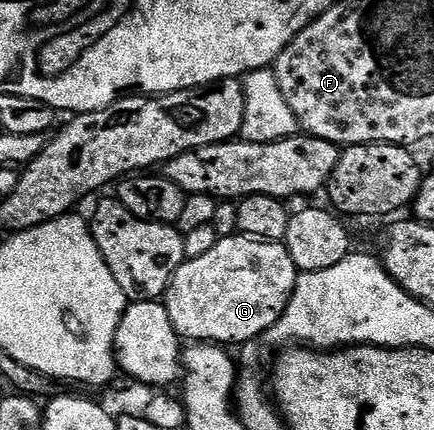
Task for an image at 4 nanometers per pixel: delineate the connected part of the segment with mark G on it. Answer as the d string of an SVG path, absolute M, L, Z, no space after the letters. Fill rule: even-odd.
M240 232L232 238L218 238L215 248L204 256L190 258L175 272L163 305L171 316L171 324L182 339L193 344L244 344L260 339L283 316L297 283L297 265L291 260L284 241L262 242Z

